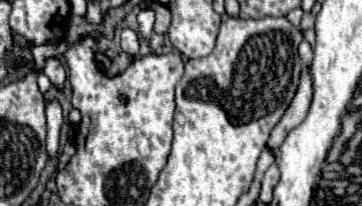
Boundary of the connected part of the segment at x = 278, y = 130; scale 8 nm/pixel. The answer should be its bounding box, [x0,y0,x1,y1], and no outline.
[267,67,313,151]

